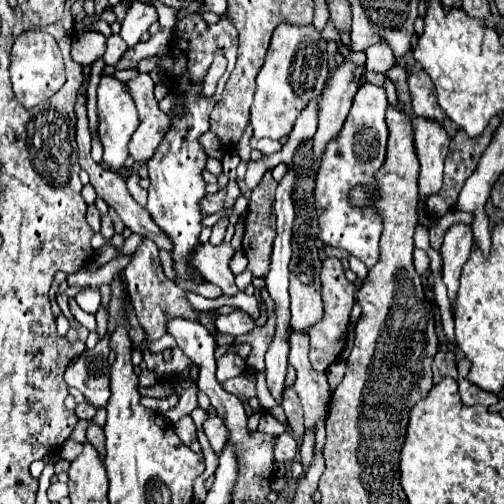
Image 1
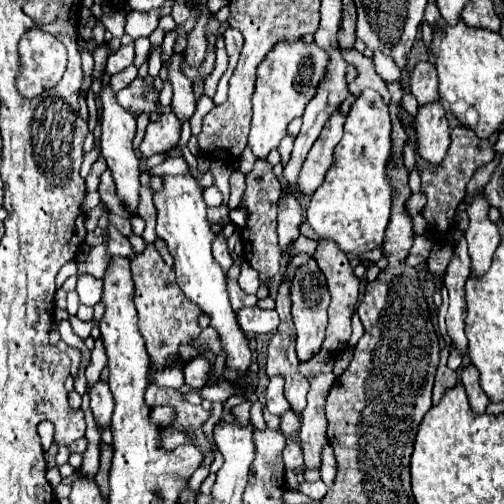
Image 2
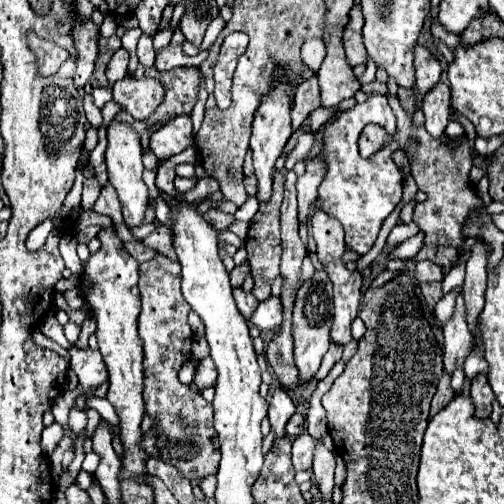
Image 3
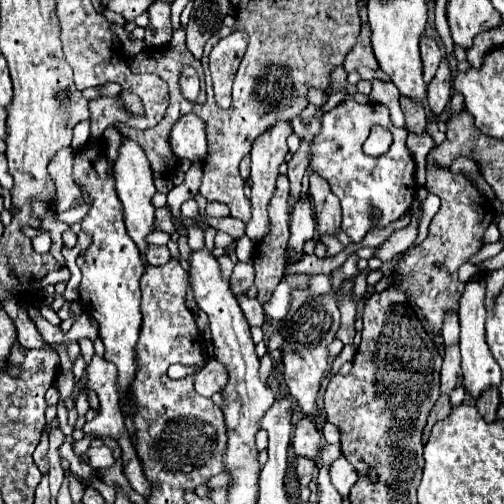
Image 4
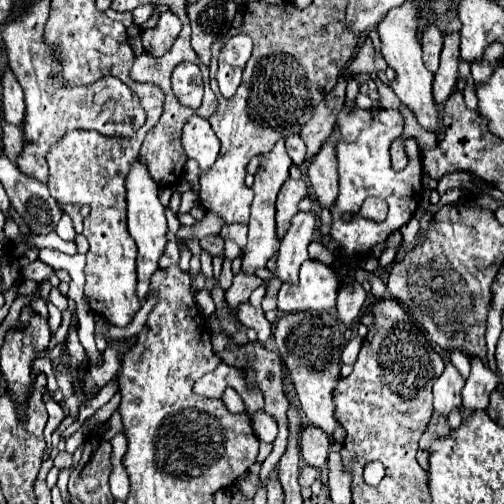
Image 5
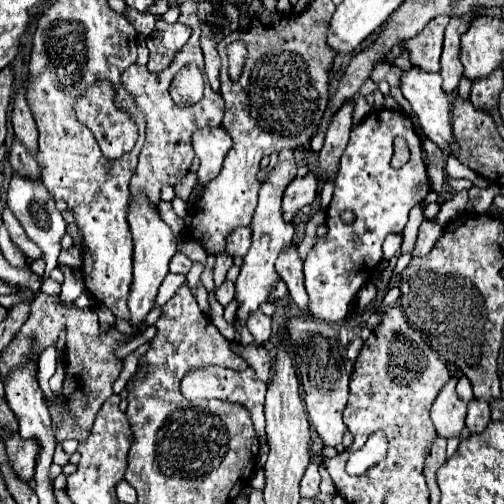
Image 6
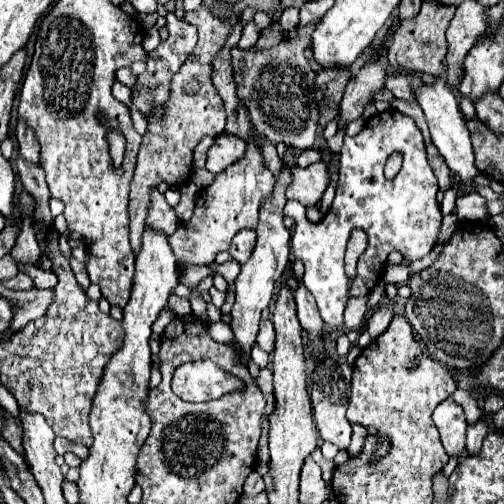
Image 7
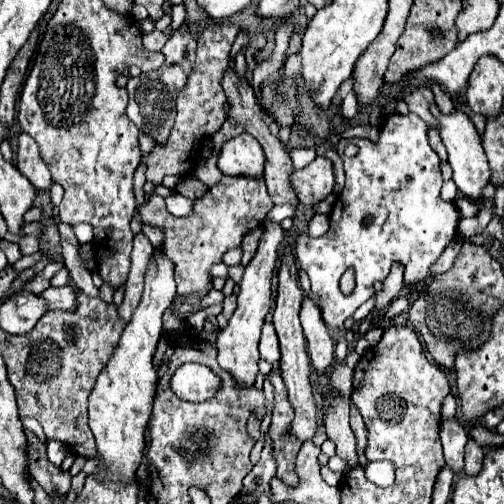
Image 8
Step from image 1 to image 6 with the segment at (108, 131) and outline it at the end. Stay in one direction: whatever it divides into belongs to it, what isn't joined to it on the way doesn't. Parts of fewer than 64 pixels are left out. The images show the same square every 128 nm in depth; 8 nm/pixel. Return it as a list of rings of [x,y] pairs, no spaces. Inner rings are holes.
[[[144,196],[136,198],[134,204],[130,206],[128,224],[130,224],[132,238],[134,238],[134,280],[130,286],[128,308],[130,308],[130,324],[136,328],[134,336],[138,336],[146,328],[144,320],[156,302],[158,288],[160,288],[164,276],[168,274],[168,264],[170,264],[172,256],[178,252],[178,248],[176,248],[178,240],[172,234],[172,230],[160,220],[156,206],[148,204],[148,200]]]

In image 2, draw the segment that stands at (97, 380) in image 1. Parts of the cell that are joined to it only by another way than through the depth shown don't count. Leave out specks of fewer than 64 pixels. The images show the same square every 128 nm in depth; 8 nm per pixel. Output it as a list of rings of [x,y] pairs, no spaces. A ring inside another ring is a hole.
[[[98,382],[96,386],[92,386],[92,390],[90,390],[90,408],[92,408],[94,420],[98,424],[98,430],[108,428],[110,420],[112,420],[112,410],[114,410],[114,400],[112,400],[108,384]]]

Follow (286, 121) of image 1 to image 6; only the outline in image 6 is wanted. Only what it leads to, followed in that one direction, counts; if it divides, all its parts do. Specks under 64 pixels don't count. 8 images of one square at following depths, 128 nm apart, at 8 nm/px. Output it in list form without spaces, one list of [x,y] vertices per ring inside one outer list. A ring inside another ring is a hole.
[[[280,150],[280,160],[278,166],[266,174],[266,180],[260,188],[260,198],[258,198],[258,206],[252,218],[252,246],[248,250],[248,254],[244,256],[244,264],[240,268],[240,276],[236,280],[236,302],[238,302],[238,324],[246,326],[246,320],[252,312],[256,312],[264,302],[268,302],[270,294],[274,292],[276,284],[280,282],[280,276],[274,268],[276,258],[280,256],[280,252],[284,248],[288,248],[292,244],[294,238],[294,226],[286,224],[282,218],[282,194],[286,190],[286,186],[296,178],[296,160],[292,150]]]

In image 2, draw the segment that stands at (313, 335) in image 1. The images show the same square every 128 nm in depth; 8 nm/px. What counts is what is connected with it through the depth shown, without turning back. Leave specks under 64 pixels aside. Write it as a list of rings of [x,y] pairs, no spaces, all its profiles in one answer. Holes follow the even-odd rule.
[[[318,238],[318,248],[314,252],[314,260],[320,266],[320,270],[324,272],[326,282],[328,282],[328,290],[332,296],[332,302],[328,308],[330,324],[326,328],[326,338],[324,338],[322,348],[330,350],[332,354],[338,354],[348,346],[348,340],[350,340],[350,320],[352,320],[352,314],[356,312],[356,302],[360,296],[360,278],[354,274],[350,262],[348,262],[348,256],[340,250],[340,246],[334,240]]]

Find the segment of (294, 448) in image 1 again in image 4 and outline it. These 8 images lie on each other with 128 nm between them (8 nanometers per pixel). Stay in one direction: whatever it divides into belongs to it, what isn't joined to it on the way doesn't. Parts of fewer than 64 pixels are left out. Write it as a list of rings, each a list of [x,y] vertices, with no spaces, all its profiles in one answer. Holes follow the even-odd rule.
[[[326,422],[326,424],[324,424],[324,428],[322,428],[322,434],[324,434],[324,438],[327,444],[340,443],[340,432],[338,432],[338,428],[336,428],[334,424]],[[296,458],[296,472],[298,472],[298,478],[312,476],[312,474],[314,474],[314,468],[316,468],[316,462],[314,462],[314,460]]]

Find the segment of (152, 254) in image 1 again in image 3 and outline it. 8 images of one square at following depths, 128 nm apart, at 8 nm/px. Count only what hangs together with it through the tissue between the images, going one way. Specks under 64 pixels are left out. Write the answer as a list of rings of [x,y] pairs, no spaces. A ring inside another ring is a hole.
[[[158,254],[154,260],[142,262],[140,264],[140,296],[142,296],[142,312],[138,318],[138,334],[144,344],[144,404],[146,404],[146,414],[156,420],[154,428],[158,430],[156,436],[156,446],[160,448],[160,460],[176,466],[184,478],[196,480],[196,478],[206,478],[210,474],[216,474],[218,462],[220,462],[220,444],[218,436],[214,430],[214,408],[210,402],[202,398],[200,392],[194,392],[190,386],[184,386],[178,380],[178,370],[180,366],[192,356],[192,330],[188,326],[188,312],[190,304],[184,300],[180,292],[180,262],[172,262],[166,256]]]

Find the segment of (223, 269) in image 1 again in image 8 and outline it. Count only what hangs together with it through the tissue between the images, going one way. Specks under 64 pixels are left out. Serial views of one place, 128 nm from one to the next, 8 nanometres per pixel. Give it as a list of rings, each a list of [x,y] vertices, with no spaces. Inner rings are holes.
[[[266,322],[264,328],[262,328],[260,356],[270,364],[280,362],[280,346],[278,346],[278,340],[276,340],[276,330],[274,330],[274,326],[270,322]]]

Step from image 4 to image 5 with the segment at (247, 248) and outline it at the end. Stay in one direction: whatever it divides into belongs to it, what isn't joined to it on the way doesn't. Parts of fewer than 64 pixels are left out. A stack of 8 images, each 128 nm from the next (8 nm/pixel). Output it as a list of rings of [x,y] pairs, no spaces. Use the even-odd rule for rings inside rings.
[[[298,212],[292,220],[292,226],[288,228],[286,236],[282,238],[278,260],[276,260],[276,270],[272,274],[267,268],[258,269],[256,275],[267,280],[271,276],[280,278],[286,284],[296,284],[298,280],[298,270],[304,260],[308,260],[308,244],[312,242],[314,236],[314,214],[312,212]]]

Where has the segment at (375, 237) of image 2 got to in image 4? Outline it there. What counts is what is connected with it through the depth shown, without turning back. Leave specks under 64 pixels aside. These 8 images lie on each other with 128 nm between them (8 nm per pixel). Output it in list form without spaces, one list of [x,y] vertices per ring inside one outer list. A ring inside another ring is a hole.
[[[344,100],[324,114],[322,130],[314,138],[310,148],[310,168],[322,174],[322,178],[330,182],[332,192],[340,198],[342,230],[350,236],[352,242],[360,242],[372,228],[372,208],[378,208],[382,212],[378,228],[386,228],[412,208],[412,202],[416,198],[416,164],[406,146],[406,136],[408,132],[404,128],[392,126],[388,108],[384,104],[358,104],[354,100]],[[376,124],[388,128],[394,140],[386,154],[368,156],[364,154],[362,144]]]

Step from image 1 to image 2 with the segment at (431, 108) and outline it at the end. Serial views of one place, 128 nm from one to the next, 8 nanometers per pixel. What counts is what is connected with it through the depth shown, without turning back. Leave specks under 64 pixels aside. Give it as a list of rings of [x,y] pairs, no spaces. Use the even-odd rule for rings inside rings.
[[[418,62],[412,70],[410,90],[416,96],[418,104],[428,104],[438,98],[438,76],[432,62]]]

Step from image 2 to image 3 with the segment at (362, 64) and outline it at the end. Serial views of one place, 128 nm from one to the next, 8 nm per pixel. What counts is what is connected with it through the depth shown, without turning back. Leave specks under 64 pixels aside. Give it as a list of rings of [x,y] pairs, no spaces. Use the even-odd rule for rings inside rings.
[[[370,82],[370,84],[362,84],[362,90],[368,94],[384,95],[390,100],[390,106],[398,118],[398,132],[394,134],[394,138],[398,138],[401,150],[403,150],[412,166],[412,176],[418,184],[418,188],[428,196],[426,202],[416,204],[414,208],[414,222],[420,226],[420,230],[426,234],[424,246],[422,250],[412,258],[412,264],[416,264],[416,260],[432,260],[434,264],[438,264],[444,272],[450,272],[452,266],[462,258],[462,244],[464,244],[464,226],[470,220],[472,212],[482,210],[482,200],[480,196],[474,192],[468,174],[472,170],[472,158],[470,158],[470,146],[468,140],[462,142],[460,148],[456,148],[454,152],[450,152],[448,136],[440,136],[434,138],[426,132],[426,128],[414,128],[412,126],[412,118],[402,110],[402,106],[398,104],[398,98],[390,98],[390,93],[386,84],[381,82]],[[408,138],[418,138],[420,146],[416,150],[416,154],[410,156],[408,150]]]

